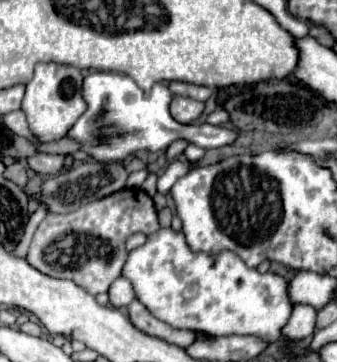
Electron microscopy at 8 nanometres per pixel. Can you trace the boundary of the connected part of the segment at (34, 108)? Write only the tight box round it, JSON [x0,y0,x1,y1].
[22,62,86,142]

